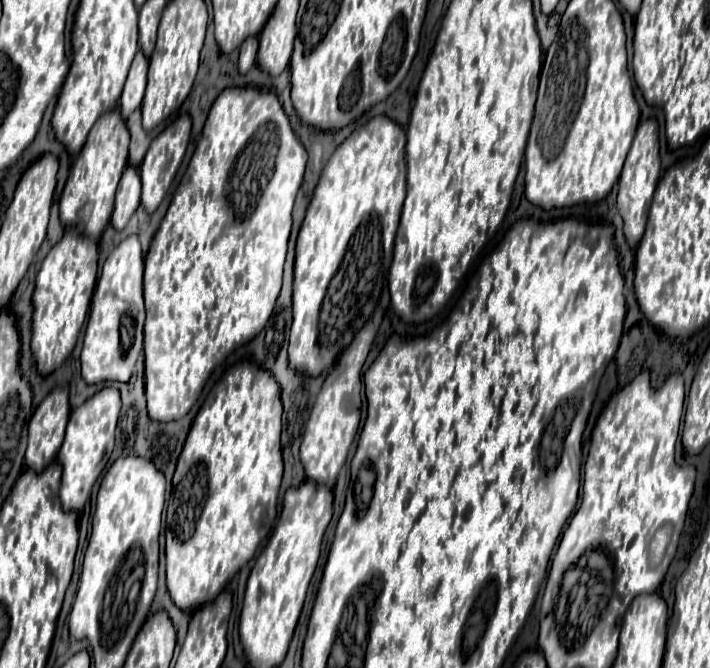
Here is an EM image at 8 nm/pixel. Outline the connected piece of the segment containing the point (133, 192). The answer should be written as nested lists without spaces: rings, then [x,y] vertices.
[[[129,165],[127,171],[123,171],[123,179],[119,181],[119,191],[115,195],[115,209],[111,215],[111,225],[117,231],[121,231],[127,225],[139,201],[141,201],[141,179],[137,169]]]

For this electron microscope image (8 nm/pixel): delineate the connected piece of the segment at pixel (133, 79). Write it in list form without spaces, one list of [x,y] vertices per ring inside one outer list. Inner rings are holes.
[[[137,51],[135,59],[131,63],[131,71],[127,75],[127,83],[125,83],[123,93],[121,93],[121,115],[123,115],[123,119],[127,119],[129,113],[141,105],[141,99],[145,93],[145,83],[147,83],[147,67],[149,67],[147,57],[141,51]]]

